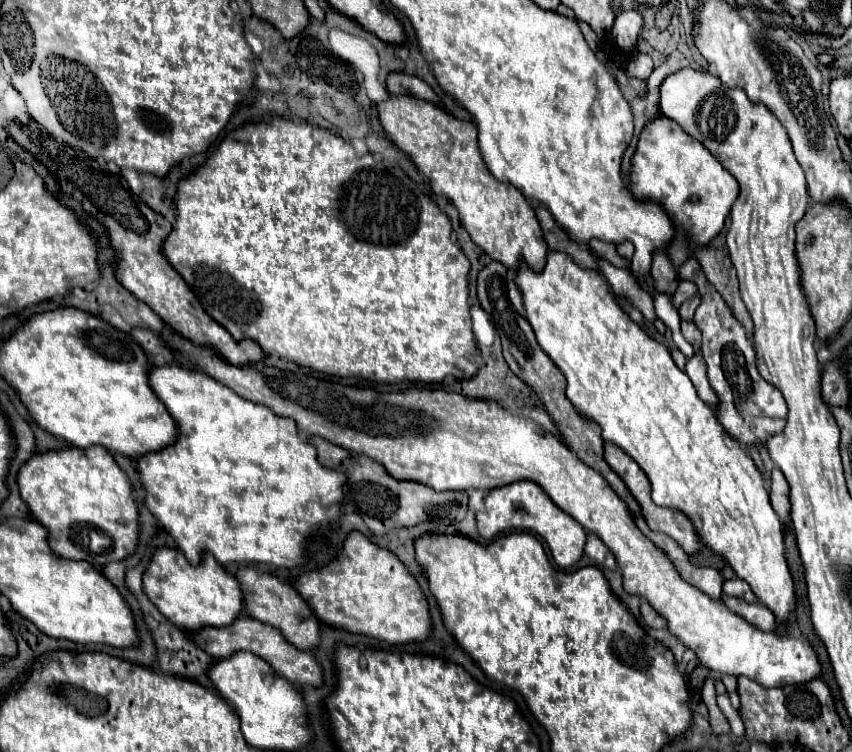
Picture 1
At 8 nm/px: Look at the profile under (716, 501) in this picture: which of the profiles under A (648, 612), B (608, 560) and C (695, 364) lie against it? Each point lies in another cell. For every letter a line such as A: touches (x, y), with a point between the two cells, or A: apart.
A: apart
B: apart
C: touches (696, 390)

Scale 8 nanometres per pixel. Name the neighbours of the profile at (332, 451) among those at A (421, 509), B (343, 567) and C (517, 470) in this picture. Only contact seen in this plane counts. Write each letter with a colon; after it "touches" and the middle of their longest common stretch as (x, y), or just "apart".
A: touches (343, 460)
B: apart
C: touches (331, 442)

